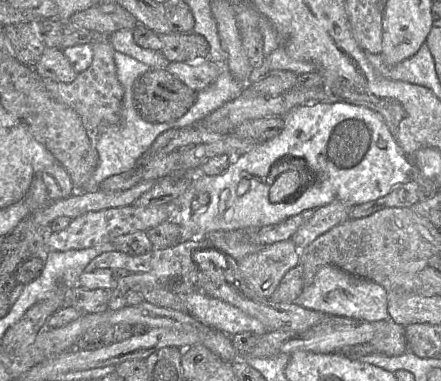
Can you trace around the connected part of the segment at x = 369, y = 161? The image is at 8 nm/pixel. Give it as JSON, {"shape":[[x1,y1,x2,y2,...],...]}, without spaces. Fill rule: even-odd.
{"shape":[[319,101,296,107,283,116,282,132,269,140,259,141,250,151,232,159,227,170,220,175,206,175,198,172,188,188,170,202,171,217,181,223,180,242,193,239,206,239,215,231,260,228,275,224,293,215,315,210,333,201,348,205,358,205,386,195,395,185,411,178,412,161,399,148,383,118,375,111,345,102],[287,164,299,167,303,177,302,189,281,202,271,202,271,185,267,177,272,167],[199,192,206,192,210,201,197,212,192,213,190,205]]}

